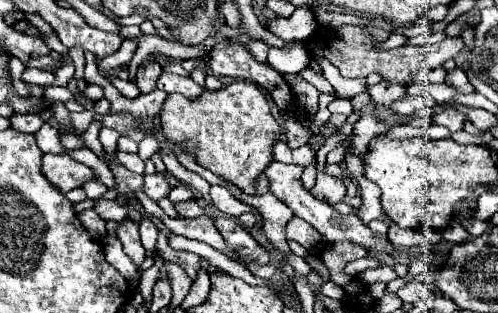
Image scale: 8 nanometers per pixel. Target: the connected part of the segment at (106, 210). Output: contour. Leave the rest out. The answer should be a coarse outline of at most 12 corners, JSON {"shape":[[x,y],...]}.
{"shape":[[99,199],[95,211],[105,221],[125,221],[127,207]]}

